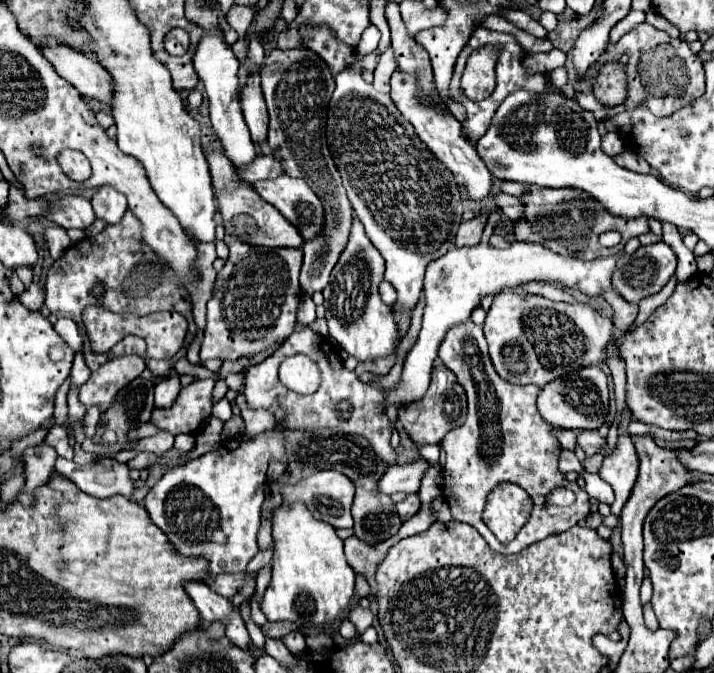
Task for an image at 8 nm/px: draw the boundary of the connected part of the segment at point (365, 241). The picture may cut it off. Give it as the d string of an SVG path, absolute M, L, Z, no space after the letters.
M353 220L351 236L339 264L331 272L331 282L323 290L325 296L325 318L329 322L329 334L337 340L337 344L355 356L359 362L371 360L375 356L389 356L395 348L397 324L393 320L391 308L379 296L379 284L383 280L385 260L371 244L371 240L363 232L363 224Z

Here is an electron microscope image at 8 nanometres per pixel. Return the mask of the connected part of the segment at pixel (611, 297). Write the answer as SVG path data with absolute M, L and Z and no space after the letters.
M607 290L603 292L603 298L611 304L613 308L613 324L619 332L627 332L631 328L631 324L635 322L637 316L637 306L635 304L627 304L615 290Z

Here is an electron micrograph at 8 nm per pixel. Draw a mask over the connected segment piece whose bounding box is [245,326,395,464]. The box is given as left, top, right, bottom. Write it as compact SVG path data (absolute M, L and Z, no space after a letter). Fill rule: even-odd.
M309 326L303 328L301 332L293 332L271 358L247 370L245 398L251 408L269 410L275 416L277 424L283 428L303 428L309 432L319 430L319 428L335 428L335 430L363 436L371 442L371 446L375 448L377 456L383 458L383 462L395 464L395 450L389 444L393 424L383 412L383 390L371 384L363 384L353 370L347 370L343 366L343 360L333 350L333 344L325 340L319 342L319 334L315 334ZM295 354L311 356L321 370L321 388L311 396L297 394L285 388L279 380L279 374L277 374L279 364L287 356L295 356Z

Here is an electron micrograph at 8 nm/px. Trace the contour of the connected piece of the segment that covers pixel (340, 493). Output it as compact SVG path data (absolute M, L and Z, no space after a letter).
M335 470L315 472L311 476L303 478L299 484L283 488L285 502L295 502L295 500L305 502L315 518L331 524L333 528L353 528L353 516L351 516L353 494L355 494L355 486L351 484L351 480L347 480L347 476L343 476L341 472L335 472Z

